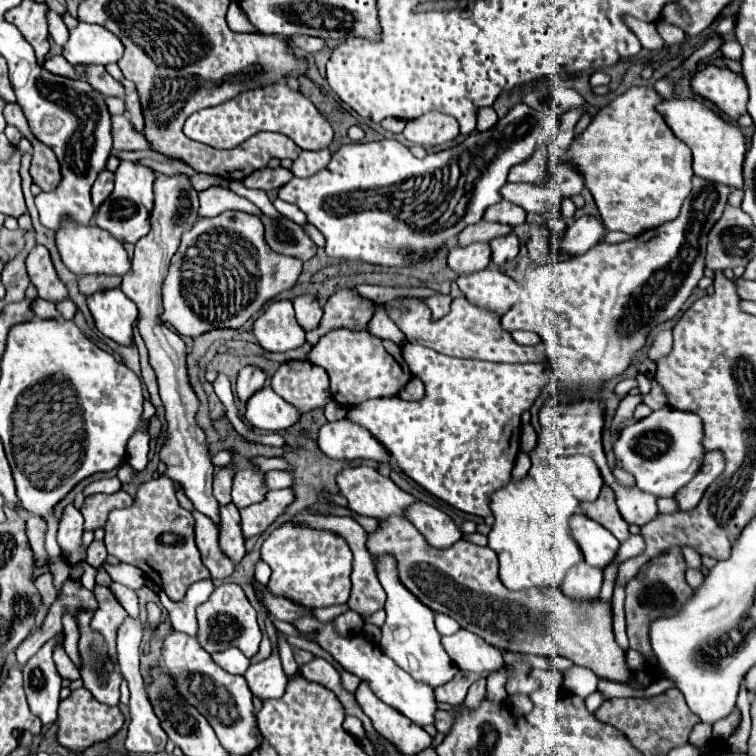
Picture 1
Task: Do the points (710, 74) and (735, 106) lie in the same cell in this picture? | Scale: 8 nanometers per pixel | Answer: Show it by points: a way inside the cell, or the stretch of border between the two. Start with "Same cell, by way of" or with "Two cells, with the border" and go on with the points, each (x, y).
Same cell, by way of (723, 80), (732, 106)

